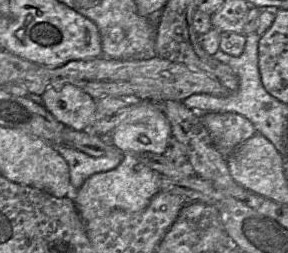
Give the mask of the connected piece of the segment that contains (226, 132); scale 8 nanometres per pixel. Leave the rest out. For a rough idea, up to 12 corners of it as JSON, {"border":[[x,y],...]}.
{"border":[[237,113],[199,114],[214,146],[228,157],[257,133]]}

